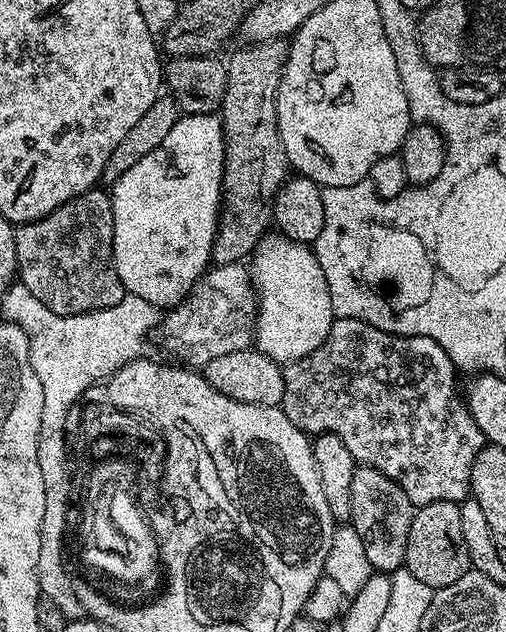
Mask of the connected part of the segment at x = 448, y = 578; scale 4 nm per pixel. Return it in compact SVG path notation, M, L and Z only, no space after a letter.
M434 501L417 510L410 525L410 541L406 541L404 567L418 581L434 589L454 585L471 568L472 562L466 553L466 541L462 541L462 513L460 504L454 501Z

